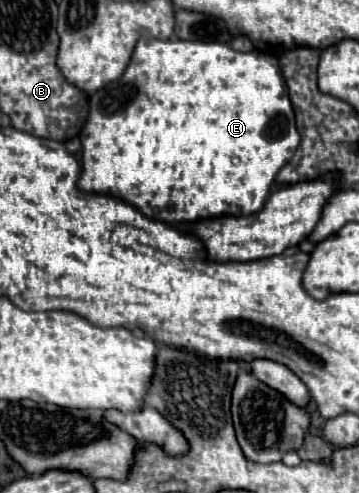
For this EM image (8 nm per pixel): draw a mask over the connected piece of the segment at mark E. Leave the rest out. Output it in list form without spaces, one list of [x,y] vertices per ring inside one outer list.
[[[145,37],[137,41],[129,67],[125,69],[121,79],[109,83],[107,87],[99,89],[97,93],[89,97],[89,117],[79,137],[83,143],[83,173],[77,181],[77,187],[81,191],[125,199],[137,209],[141,209],[145,217],[153,217],[155,221],[165,221],[169,225],[195,223],[201,219],[213,219],[213,217],[225,217],[225,215],[241,217],[241,215],[257,213],[269,195],[275,175],[293,157],[301,139],[295,127],[293,107],[289,101],[289,93],[285,89],[285,81],[281,77],[277,59],[263,55],[259,51],[241,53],[241,51],[235,51],[231,45],[217,43],[217,41],[183,41],[183,39],[159,41],[159,39],[145,39]]]

